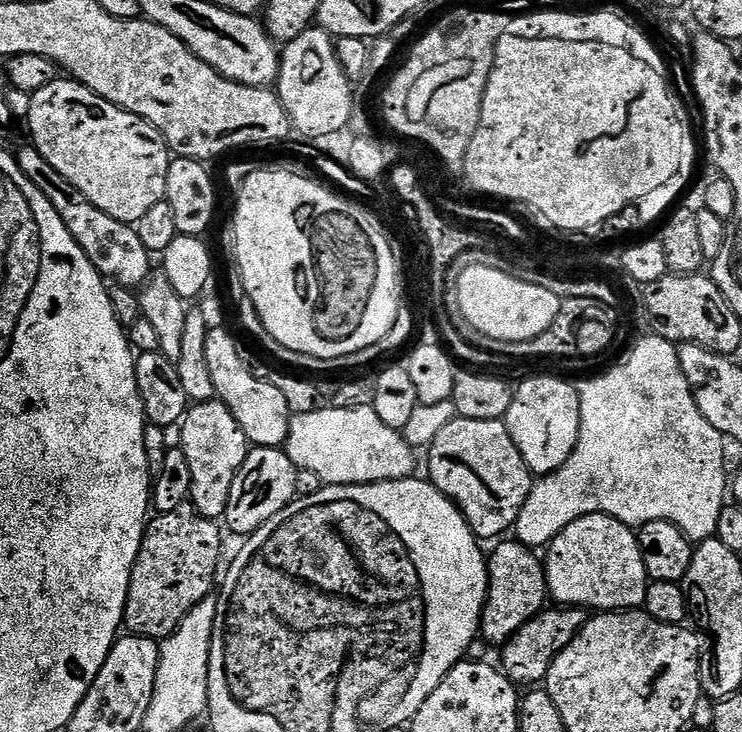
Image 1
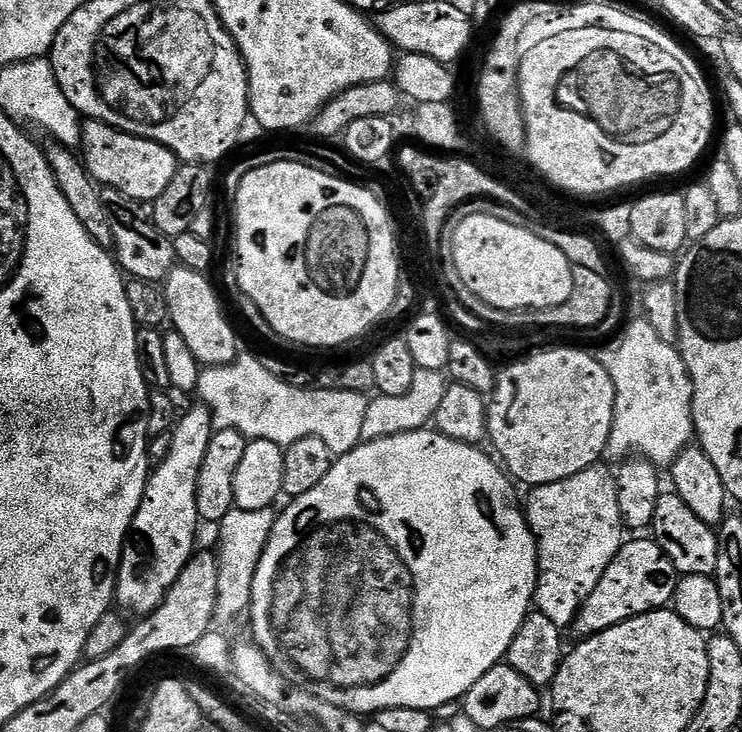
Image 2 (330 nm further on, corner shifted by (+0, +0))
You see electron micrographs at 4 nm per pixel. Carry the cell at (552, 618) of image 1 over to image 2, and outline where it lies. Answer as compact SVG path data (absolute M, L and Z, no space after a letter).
M625 539L617 556L613 558L601 581L594 588L588 599L577 612L571 625L571 631L577 632L577 637L587 638L602 630L610 630L610 626L618 626L635 616L647 612L659 612L671 605L674 594L678 590L680 571L670 562L670 558L661 550L655 539L630 540Z

